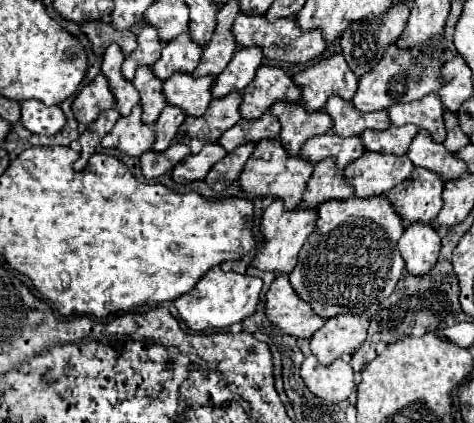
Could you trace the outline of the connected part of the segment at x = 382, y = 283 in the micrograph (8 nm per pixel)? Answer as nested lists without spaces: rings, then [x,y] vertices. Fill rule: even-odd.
[[[383,195],[383,197],[367,197],[367,201],[363,201],[361,197],[351,197],[351,199],[347,199],[347,201],[327,201],[327,203],[323,203],[323,205],[317,209],[317,227],[315,227],[315,231],[311,233],[311,237],[307,239],[307,243],[303,245],[303,249],[299,251],[299,263],[295,265],[295,269],[293,269],[291,277],[289,277],[293,289],[299,293],[299,297],[301,297],[303,301],[307,301],[307,303],[315,309],[315,313],[319,313],[319,315],[325,317],[325,319],[335,317],[335,315],[341,315],[341,313],[361,313],[361,311],[367,311],[371,305],[381,303],[385,297],[391,295],[391,291],[395,289],[397,281],[401,279],[401,275],[403,275],[403,271],[405,271],[403,257],[401,257],[399,249],[397,249],[397,241],[399,241],[403,229],[405,229],[403,219],[399,217],[399,213],[395,213],[395,207],[391,205],[391,201],[387,201],[385,195]]]

